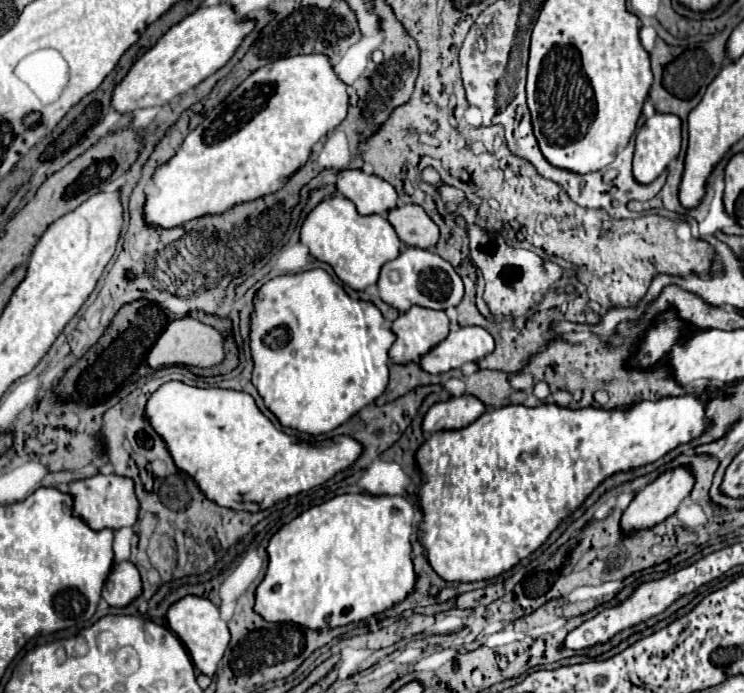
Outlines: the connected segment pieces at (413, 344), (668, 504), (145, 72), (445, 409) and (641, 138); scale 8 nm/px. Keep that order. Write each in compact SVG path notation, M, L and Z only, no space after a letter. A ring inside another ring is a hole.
M413 306L407 312L401 312L391 328L397 334L397 340L389 350L389 358L399 364L417 362L449 334L449 318L443 310Z
M677 466L677 468L671 468L667 472L663 472L657 480L653 480L649 486L645 486L641 492L637 492L637 496L633 498L633 502L629 504L629 508L623 512L623 518L621 518L621 528L625 532L633 532L637 528L651 528L653 524L665 520L667 516L671 516L679 504L691 494L695 486L695 474L691 472L689 466Z
M225 4L199 8L195 14L171 26L153 48L135 60L123 80L115 84L111 94L111 108L119 114L129 114L139 108L167 104L175 96L195 88L207 76L223 68L241 40L251 32L251 28L253 22L239 22L233 8Z
M475 396L449 398L429 408L423 418L421 430L425 436L439 430L457 430L475 422L485 410L485 404L481 404L481 400L477 400Z
M655 112L637 130L633 176L637 182L653 182L681 150L681 120L673 114Z

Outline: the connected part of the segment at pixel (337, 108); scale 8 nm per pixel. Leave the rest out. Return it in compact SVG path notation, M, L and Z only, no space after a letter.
M323 54L281 58L253 72L209 114L209 124L201 124L189 132L175 156L157 166L153 172L157 190L147 194L143 204L145 224L155 228L179 228L189 220L225 214L237 204L281 190L307 162L313 144L343 122L349 102L345 88L347 86L337 78L331 62Z

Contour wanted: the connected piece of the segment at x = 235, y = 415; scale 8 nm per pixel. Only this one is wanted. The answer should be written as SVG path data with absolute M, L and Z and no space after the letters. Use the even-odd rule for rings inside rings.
M165 382L147 400L145 420L167 444L175 466L189 474L211 502L231 510L265 510L279 500L285 500L287 496L327 482L337 472L349 468L361 454L361 444L357 444L357 440L349 436L335 436L321 444L311 444L287 436L261 414L251 394L239 390L195 388L183 382Z

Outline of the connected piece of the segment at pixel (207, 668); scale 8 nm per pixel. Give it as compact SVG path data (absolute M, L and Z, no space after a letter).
M187 594L181 600L173 602L167 610L167 622L171 626L171 630L179 636L179 640L185 644L185 648L189 650L193 664L197 666L197 670L201 670L207 676L213 676L219 668L219 662L223 658L223 652L229 644L229 630L227 630L227 622L221 620L219 616L219 608L203 598L203 596L193 596Z

